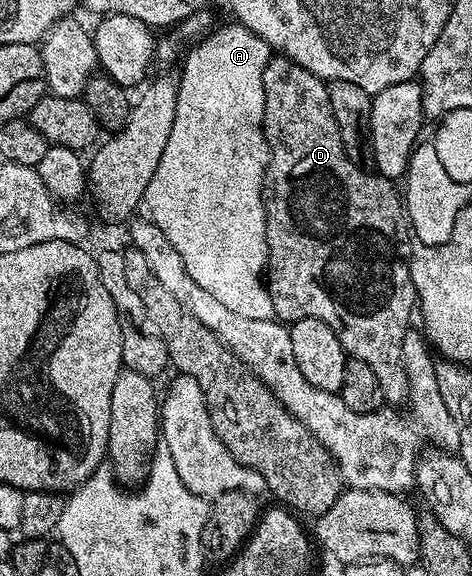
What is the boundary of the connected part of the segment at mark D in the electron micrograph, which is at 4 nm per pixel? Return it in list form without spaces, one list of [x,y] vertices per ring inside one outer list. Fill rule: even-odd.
[[[273,56],[263,72],[263,96],[265,97],[265,141],[269,144],[269,163],[265,169],[263,197],[265,199],[265,239],[269,256],[267,259],[267,289],[271,296],[274,315],[286,324],[292,324],[304,318],[323,320],[327,328],[339,336],[339,344],[343,344],[349,358],[363,360],[375,372],[379,380],[379,388],[383,388],[386,403],[401,404],[409,397],[409,381],[403,364],[403,336],[410,329],[409,317],[414,317],[417,289],[413,287],[413,275],[409,271],[411,257],[411,227],[407,217],[403,194],[395,187],[394,179],[384,178],[380,172],[370,172],[354,164],[343,148],[343,140],[339,132],[339,124],[335,120],[335,112],[331,108],[331,96],[328,85],[315,77],[307,68],[295,64],[290,58]]]

